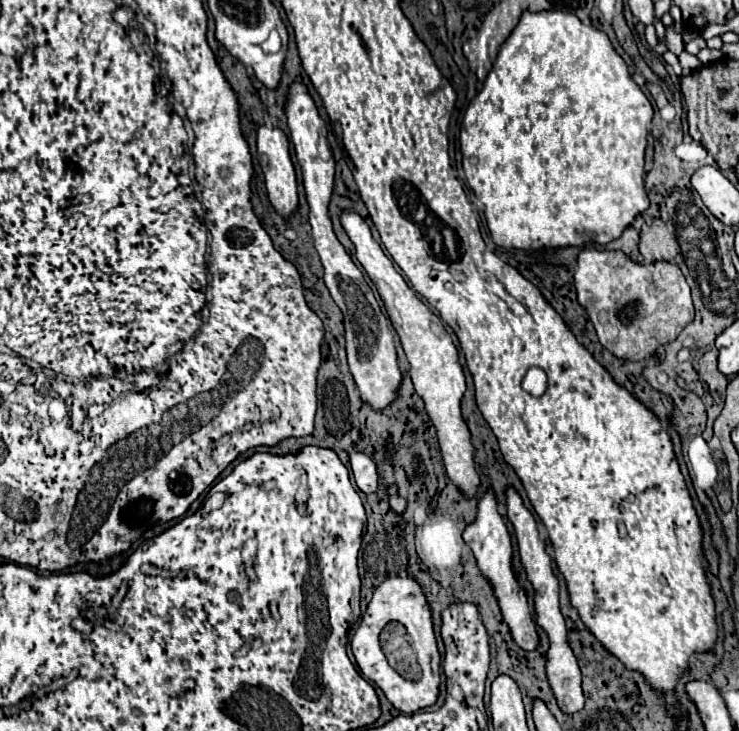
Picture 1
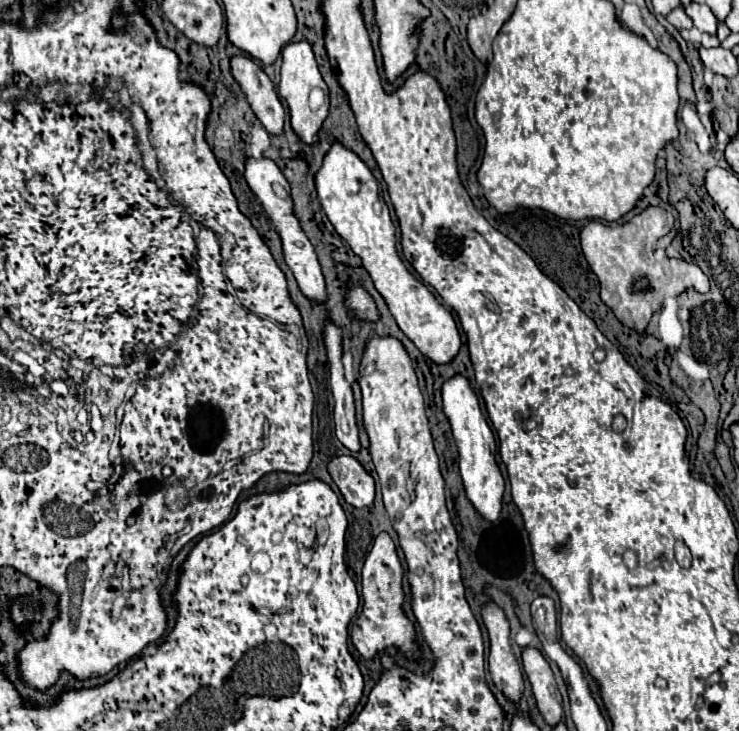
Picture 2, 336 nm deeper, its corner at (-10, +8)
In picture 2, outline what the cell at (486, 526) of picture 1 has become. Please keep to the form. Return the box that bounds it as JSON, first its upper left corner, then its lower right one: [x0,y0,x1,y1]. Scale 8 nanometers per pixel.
[441,375,505,521]

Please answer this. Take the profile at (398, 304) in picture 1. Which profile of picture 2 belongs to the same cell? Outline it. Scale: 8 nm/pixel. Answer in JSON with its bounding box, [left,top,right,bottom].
[315,141,461,363]

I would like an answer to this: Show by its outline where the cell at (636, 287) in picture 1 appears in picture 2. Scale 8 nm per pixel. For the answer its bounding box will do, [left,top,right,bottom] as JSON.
[581,207,709,333]

